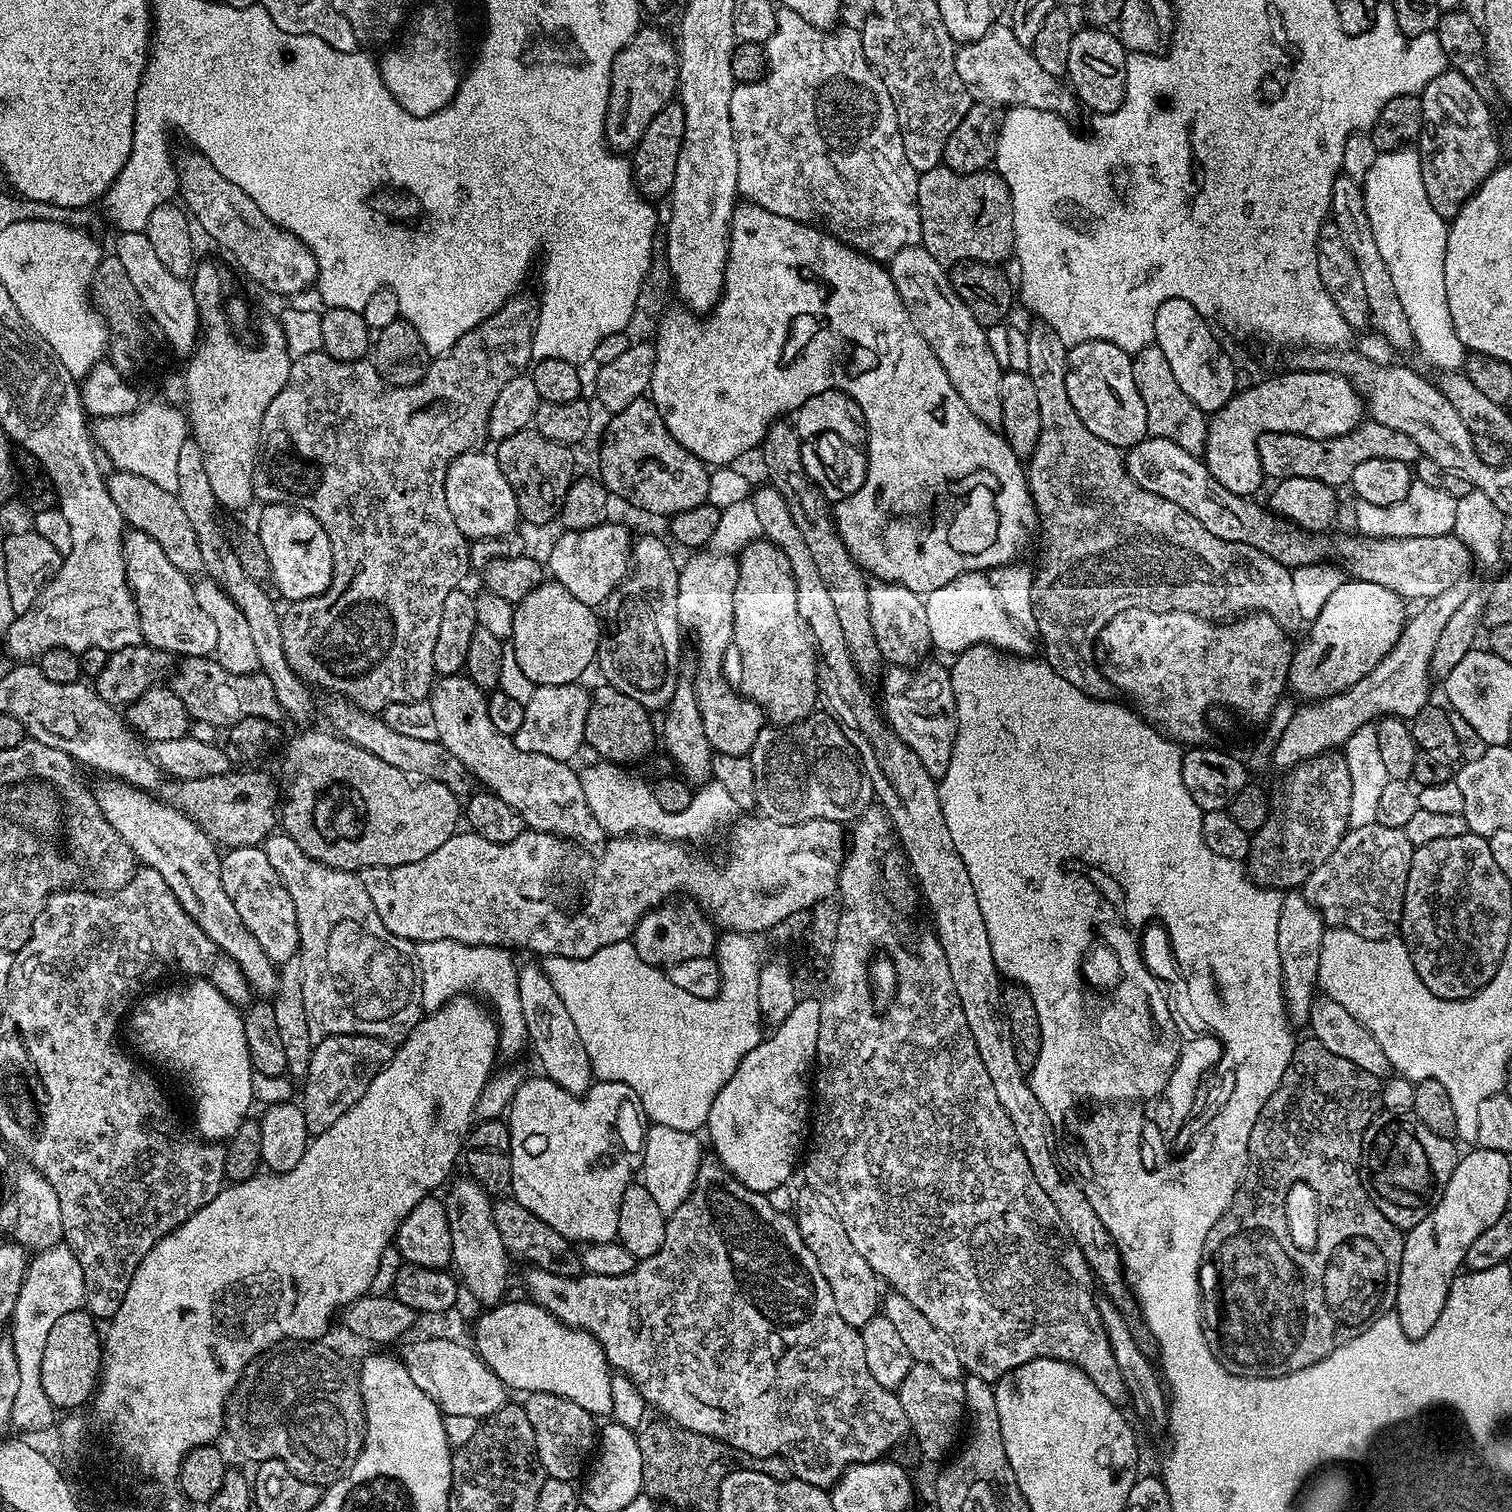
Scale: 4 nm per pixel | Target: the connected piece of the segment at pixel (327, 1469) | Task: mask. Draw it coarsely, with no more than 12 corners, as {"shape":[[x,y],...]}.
{"shape":[[283,1340],[224,1408],[246,1459],[321,1486],[364,1445],[357,1373]]}

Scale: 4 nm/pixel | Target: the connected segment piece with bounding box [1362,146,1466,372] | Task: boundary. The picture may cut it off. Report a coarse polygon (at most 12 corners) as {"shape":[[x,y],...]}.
{"shape":[[1415,147],[1362,182],[1415,347],[1444,372],[1464,343],[1446,290],[1448,224]]}

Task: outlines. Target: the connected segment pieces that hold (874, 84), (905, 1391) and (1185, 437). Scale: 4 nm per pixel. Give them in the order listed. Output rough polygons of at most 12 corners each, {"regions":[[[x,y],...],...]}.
{"regions":[[[780,8],[739,195],[871,260],[920,178],[860,32]],[[913,1363],[898,1395],[925,1461],[966,1424],[960,1380]],[[1166,354],[1132,356],[1148,435],[1203,457],[1209,417]]]}

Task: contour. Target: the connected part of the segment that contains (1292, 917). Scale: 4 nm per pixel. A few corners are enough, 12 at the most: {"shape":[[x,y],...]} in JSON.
{"shape":[[1303,891],[1278,914],[1284,1009],[1308,1024],[1326,925]]}

